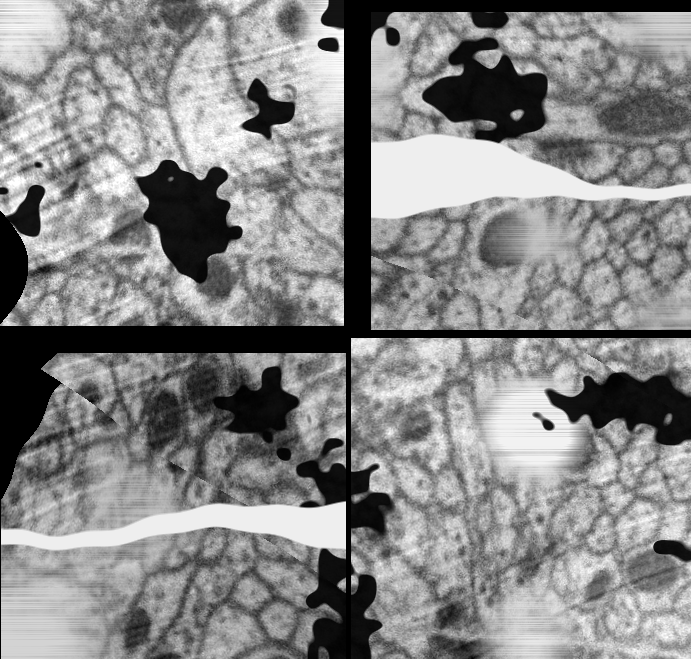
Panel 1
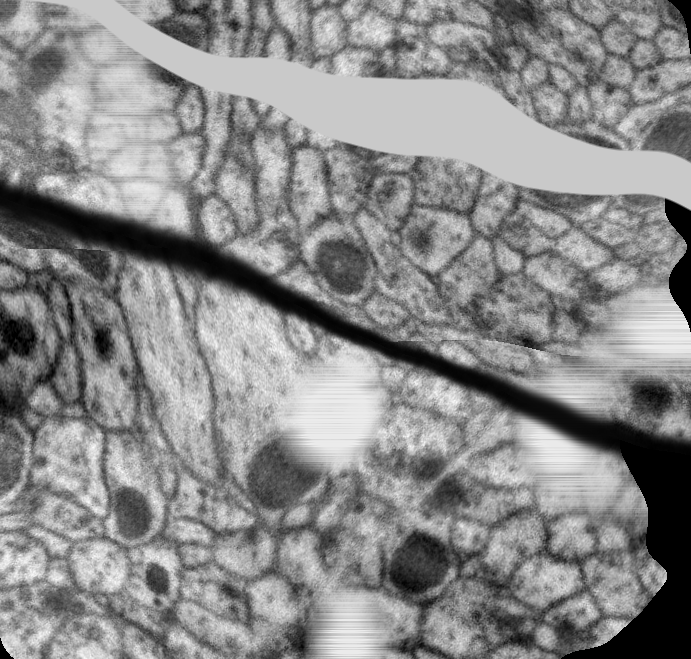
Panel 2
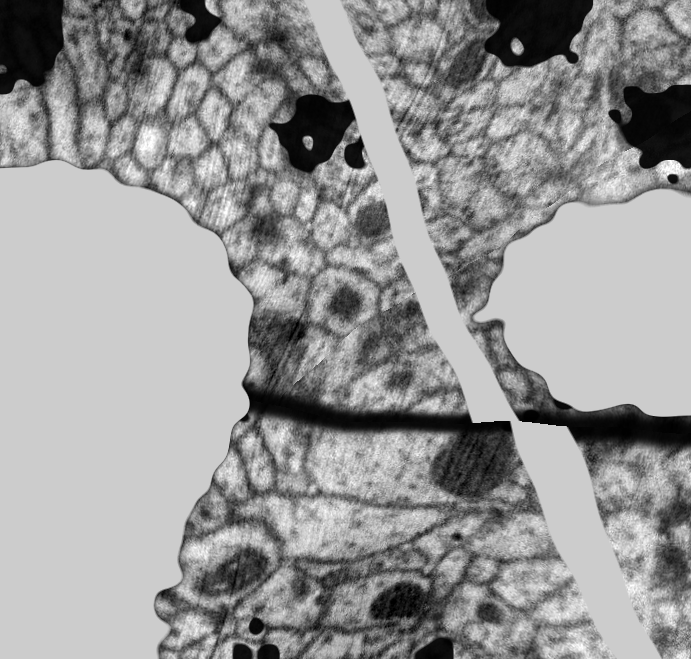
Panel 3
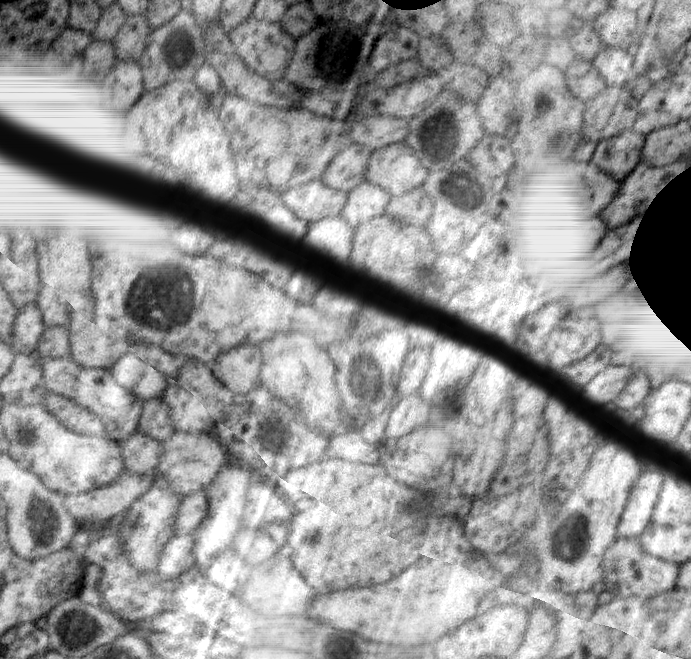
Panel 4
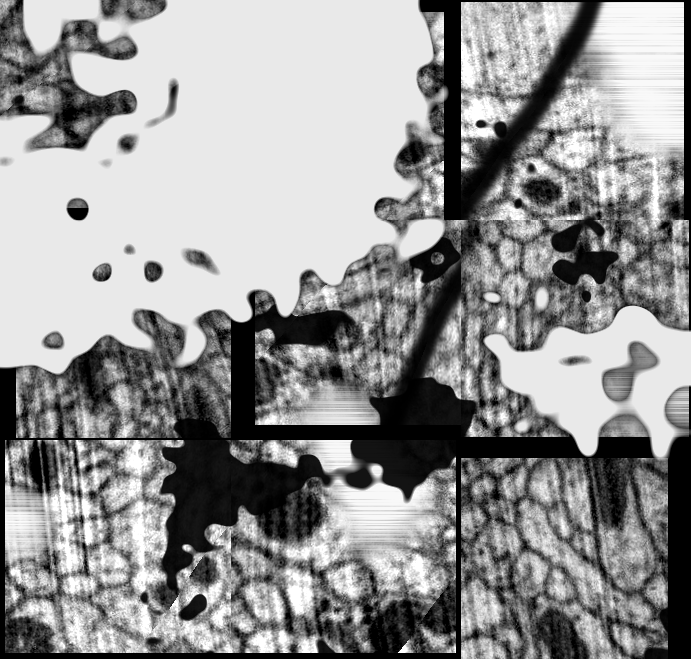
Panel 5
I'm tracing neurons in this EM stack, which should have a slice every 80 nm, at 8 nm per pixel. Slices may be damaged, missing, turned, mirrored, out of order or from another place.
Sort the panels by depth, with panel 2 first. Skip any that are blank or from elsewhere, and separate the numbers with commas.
2, 3, 5, 4, 1

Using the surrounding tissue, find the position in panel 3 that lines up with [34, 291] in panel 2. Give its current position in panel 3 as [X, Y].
[228, 642]

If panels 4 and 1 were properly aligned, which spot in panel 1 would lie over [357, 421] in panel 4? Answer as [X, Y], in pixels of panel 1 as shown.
[379, 415]

